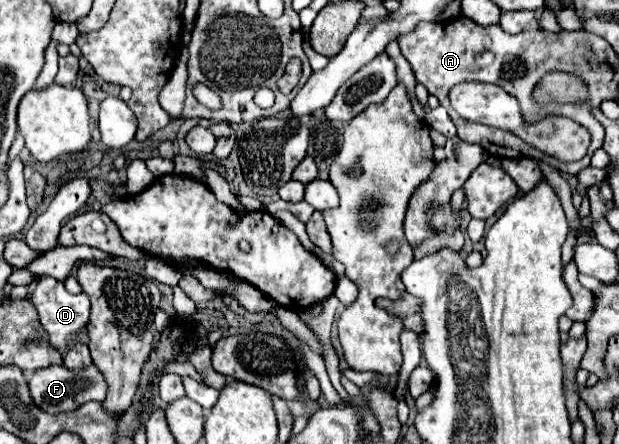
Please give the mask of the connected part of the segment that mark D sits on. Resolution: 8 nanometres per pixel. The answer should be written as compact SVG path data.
M42 275L42 277L36 279L36 287L34 287L34 291L28 297L30 297L32 305L38 311L40 325L46 331L48 343L52 343L52 347L56 347L58 351L64 351L72 343L76 343L76 335L86 327L88 317L90 317L90 301L88 301L88 297L84 293L70 295L66 291L64 283L52 279L48 275Z

